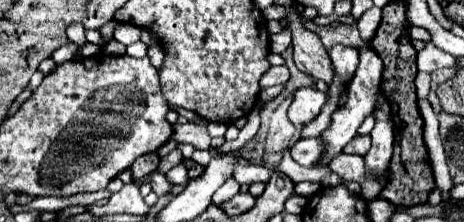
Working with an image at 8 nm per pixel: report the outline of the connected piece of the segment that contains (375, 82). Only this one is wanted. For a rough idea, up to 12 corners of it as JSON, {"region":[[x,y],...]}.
{"region":[[369,46],[359,48],[359,66],[347,102],[323,132],[329,164],[373,114],[383,62]]}

